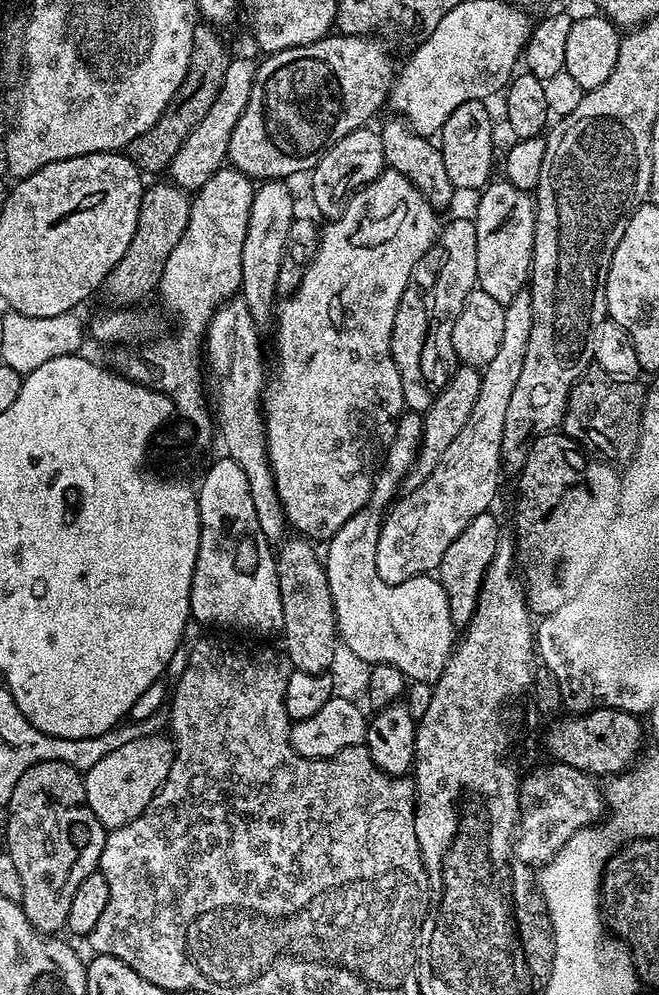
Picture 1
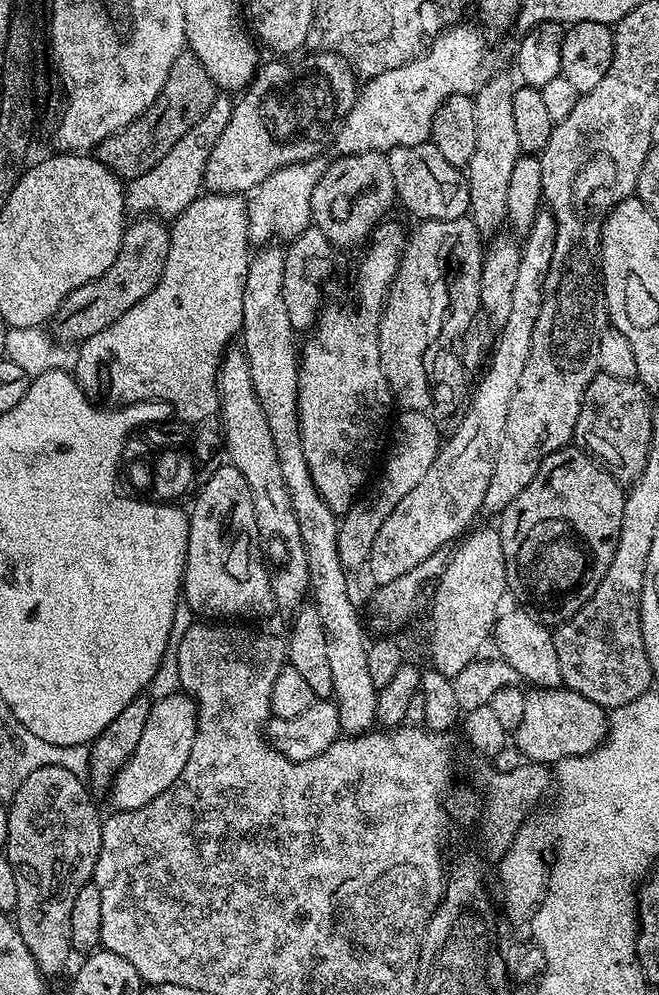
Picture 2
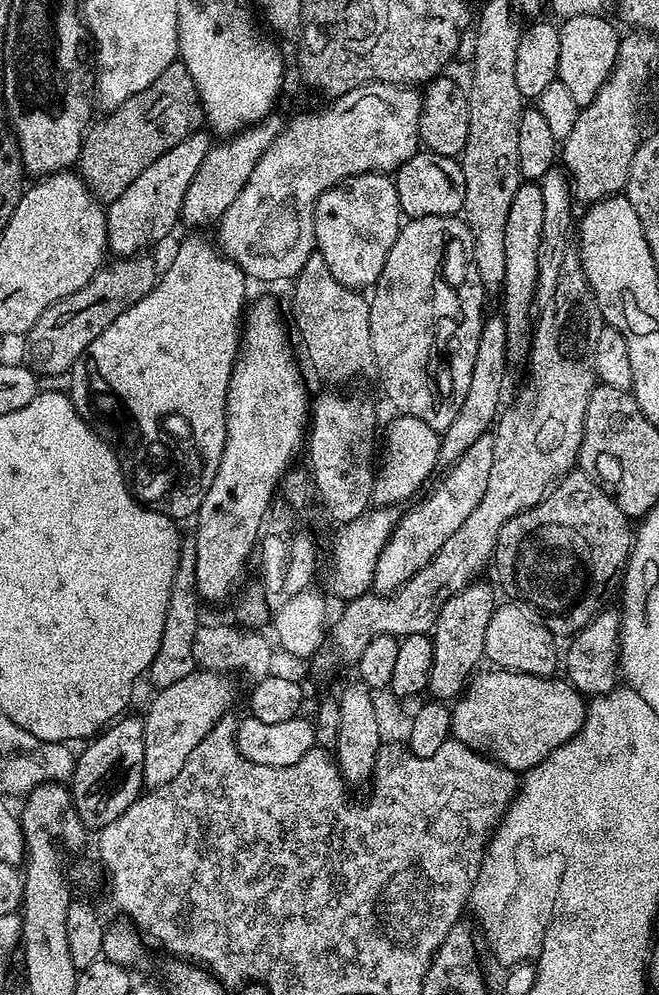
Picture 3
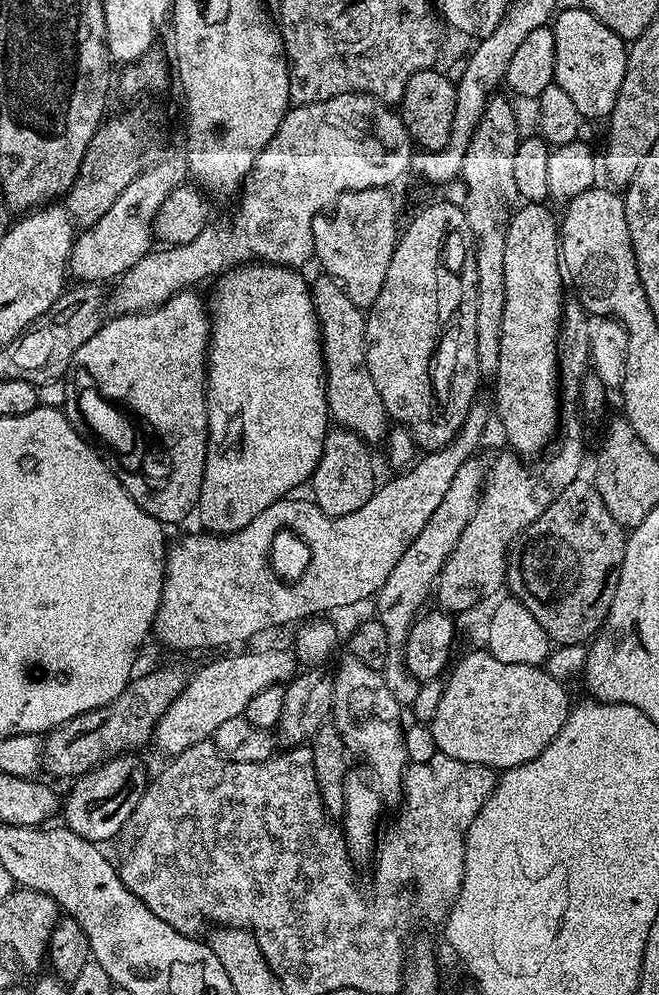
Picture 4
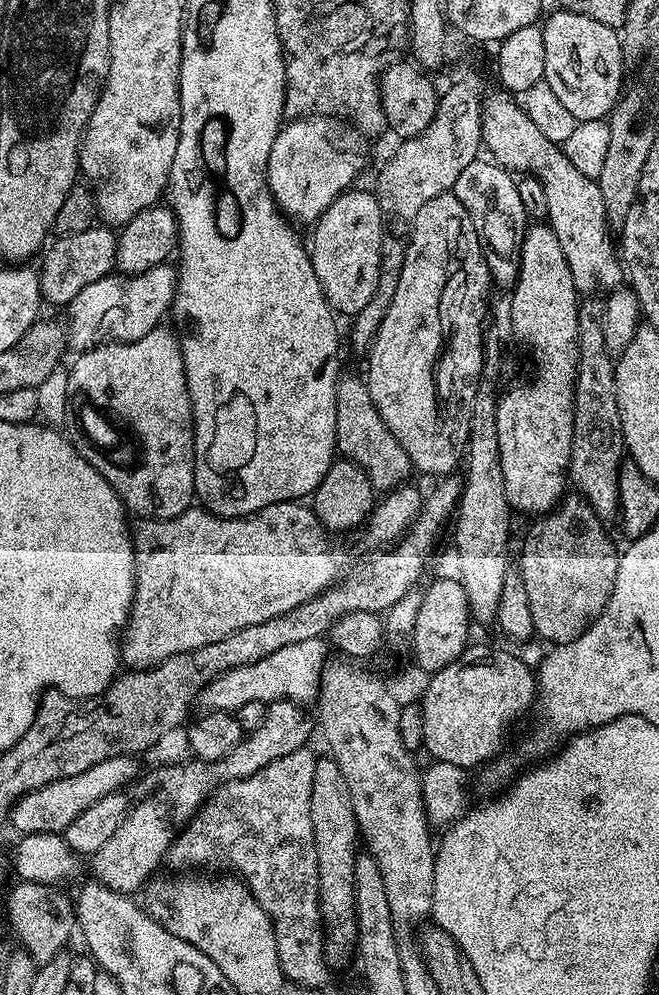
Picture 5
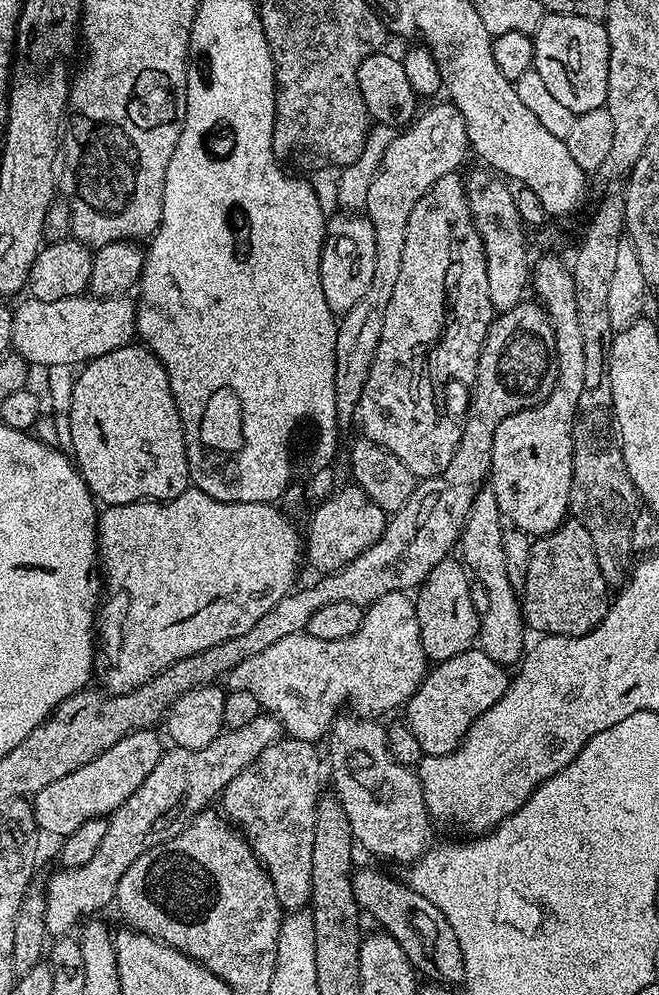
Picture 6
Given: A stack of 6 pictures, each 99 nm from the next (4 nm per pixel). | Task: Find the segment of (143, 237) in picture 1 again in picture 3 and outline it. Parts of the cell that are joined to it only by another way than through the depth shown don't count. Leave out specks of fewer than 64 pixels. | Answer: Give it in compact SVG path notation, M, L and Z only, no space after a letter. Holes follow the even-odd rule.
M137 254L127 258L116 258L107 266L101 267L94 278L82 290L74 290L66 298L51 304L34 322L34 326L26 334L26 340L32 343L38 359L44 363L44 372L48 376L60 376L71 373L78 357L134 302L138 302L158 283L158 267L148 254Z

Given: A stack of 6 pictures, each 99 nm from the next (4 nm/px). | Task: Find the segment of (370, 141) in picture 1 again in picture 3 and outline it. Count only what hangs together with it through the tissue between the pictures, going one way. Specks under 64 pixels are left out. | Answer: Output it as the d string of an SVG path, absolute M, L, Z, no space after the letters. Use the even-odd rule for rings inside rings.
M363 172L323 192L316 200L316 252L330 266L330 274L348 288L368 290L386 266L386 254L398 238L402 213L395 179L383 172Z

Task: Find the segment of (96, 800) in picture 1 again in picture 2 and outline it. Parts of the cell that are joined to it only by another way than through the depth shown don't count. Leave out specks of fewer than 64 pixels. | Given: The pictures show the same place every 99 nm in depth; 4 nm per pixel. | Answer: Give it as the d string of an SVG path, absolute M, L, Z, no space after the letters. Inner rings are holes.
M191 695L164 696L153 703L150 718L146 718L146 727L142 729L142 738L134 754L128 756L120 772L112 779L110 795L112 808L117 812L133 812L158 798L162 790L174 786L174 778L182 774L186 758L190 758L190 746L194 746L196 733L196 701Z

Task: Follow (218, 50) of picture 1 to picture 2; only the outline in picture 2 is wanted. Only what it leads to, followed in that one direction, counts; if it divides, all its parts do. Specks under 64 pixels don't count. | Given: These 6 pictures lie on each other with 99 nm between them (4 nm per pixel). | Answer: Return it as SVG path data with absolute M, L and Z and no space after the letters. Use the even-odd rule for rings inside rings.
M185 50L178 54L174 66L170 66L170 78L166 86L162 86L162 94L158 94L158 98L154 98L150 107L137 120L130 122L130 126L97 144L94 149L96 159L125 182L146 174L146 170L158 166L158 162L174 150L178 138L182 138L190 126L195 126L208 113L217 95L218 89L210 74L206 74L206 66L202 66L193 52Z

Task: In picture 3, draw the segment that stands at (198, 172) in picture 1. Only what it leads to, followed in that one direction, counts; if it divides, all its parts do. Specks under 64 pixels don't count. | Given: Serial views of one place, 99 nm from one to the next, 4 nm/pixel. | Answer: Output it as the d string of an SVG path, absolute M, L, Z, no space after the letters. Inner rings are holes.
M204 130L182 138L182 142L178 142L178 146L174 146L174 150L166 150L166 154L162 154L162 158L158 158L158 162L146 166L146 170L142 170L142 174L138 174L138 178L134 178L134 182L130 182L130 186L126 186L126 190L122 190L122 194L118 194L118 198L107 205L108 252L113 257L127 258L143 253L151 244L166 239L171 234L172 227L181 223L182 198L186 198L190 178L194 178L194 174L198 174L198 166L202 166L202 158L206 158L213 143L213 137Z

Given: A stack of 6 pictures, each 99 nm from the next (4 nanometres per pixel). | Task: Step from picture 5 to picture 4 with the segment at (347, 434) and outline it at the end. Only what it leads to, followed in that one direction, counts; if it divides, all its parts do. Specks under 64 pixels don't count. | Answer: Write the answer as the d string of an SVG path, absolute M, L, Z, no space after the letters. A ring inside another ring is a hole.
M327 274L310 284L316 317L320 323L320 345L324 355L324 381L328 399L328 415L339 427L350 430L363 438L365 444L375 446L390 431L390 417L370 378L370 366L366 362L365 309L360 308L344 292L344 289Z

